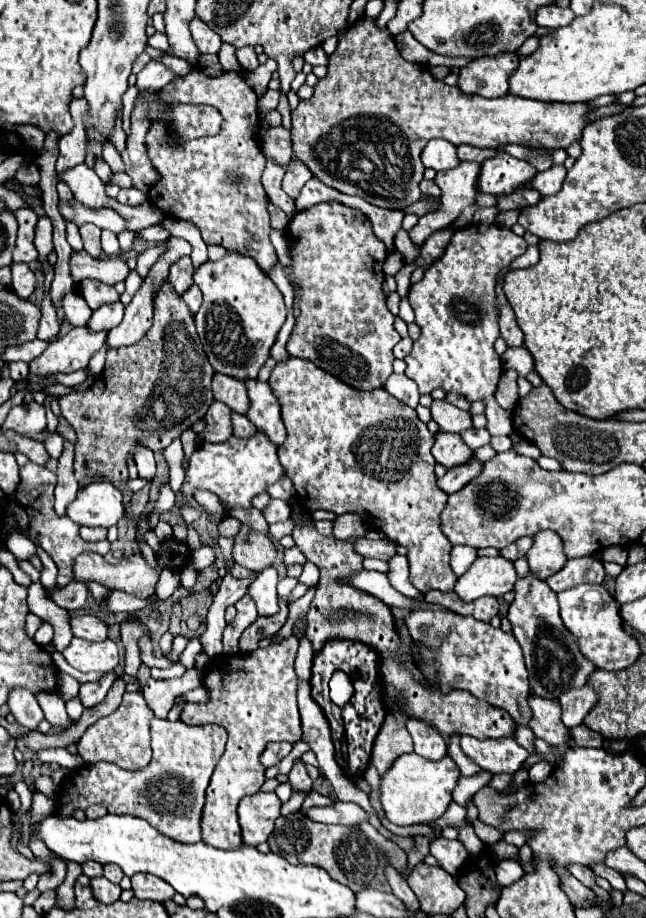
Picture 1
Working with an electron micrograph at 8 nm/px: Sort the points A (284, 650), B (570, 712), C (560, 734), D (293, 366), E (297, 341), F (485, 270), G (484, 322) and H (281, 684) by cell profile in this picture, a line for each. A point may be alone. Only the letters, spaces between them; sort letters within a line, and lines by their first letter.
A H
B
C
D
E
F G

